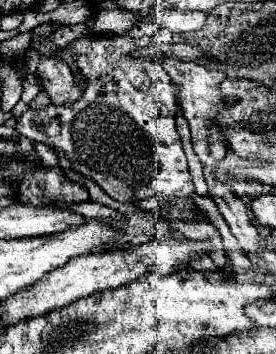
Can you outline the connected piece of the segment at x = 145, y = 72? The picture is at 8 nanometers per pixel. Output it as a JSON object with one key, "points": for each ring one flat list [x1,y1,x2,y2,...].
{"points":[[98,36,98,38,84,38,84,40,76,40,72,42,66,50,60,52,60,56,66,60,66,62,76,62,72,66,76,66,80,72,84,72,88,76,88,88,84,90,82,94,82,100,88,102,88,108,86,110,58,110,56,116,48,116,48,110,46,108,28,108,24,114,22,114,22,124,20,124,20,118,18,118,18,124,16,124,16,130,26,136,28,140,32,142,42,142,42,144,48,144,48,146,56,146,60,150,64,150,68,154,68,158,72,160,74,164,74,170,80,172,80,174,86,174,90,176,110,198,118,200,118,202,138,202,138,200,146,200,146,198,152,198,156,194,170,194,170,196,180,196,180,198,188,198,190,194,194,194,194,184,192,184,192,178,190,178,190,172,188,172,188,164,186,164,186,156,182,152,182,142,180,142,180,136,176,132,176,114,178,114,178,106,176,106,176,96,174,96,174,86,172,86,172,80,170,76,166,74,159,61,149,60,146,58,136,58,132,56,138,48,144,48,150,44,150,36,144,36,144,38,128,38,128,36]]}

